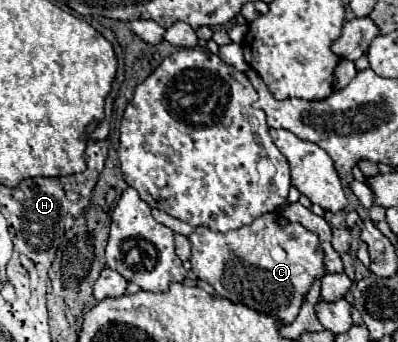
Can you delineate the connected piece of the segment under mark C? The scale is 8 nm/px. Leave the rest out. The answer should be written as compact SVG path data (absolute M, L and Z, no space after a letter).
M274 213L228 233L198 227L188 239L192 243L192 271L198 279L210 283L218 297L274 315L284 325L296 319L312 283L326 275L318 235L300 223L278 223Z

